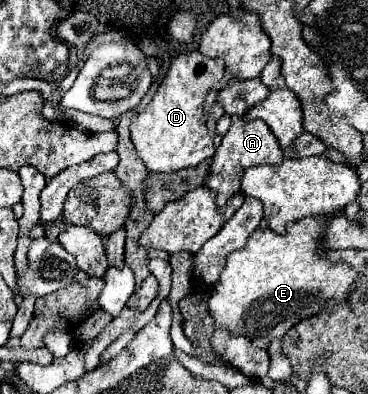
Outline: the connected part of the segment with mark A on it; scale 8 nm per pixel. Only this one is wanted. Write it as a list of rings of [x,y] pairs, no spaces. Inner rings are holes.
[[[232,117],[232,125],[228,133],[222,137],[214,157],[212,157],[212,167],[210,175],[206,179],[206,187],[216,191],[216,203],[222,207],[232,195],[240,193],[240,177],[248,167],[254,165],[278,165],[282,163],[282,147],[276,141],[274,133],[268,129],[264,121],[244,121],[242,117]]]

